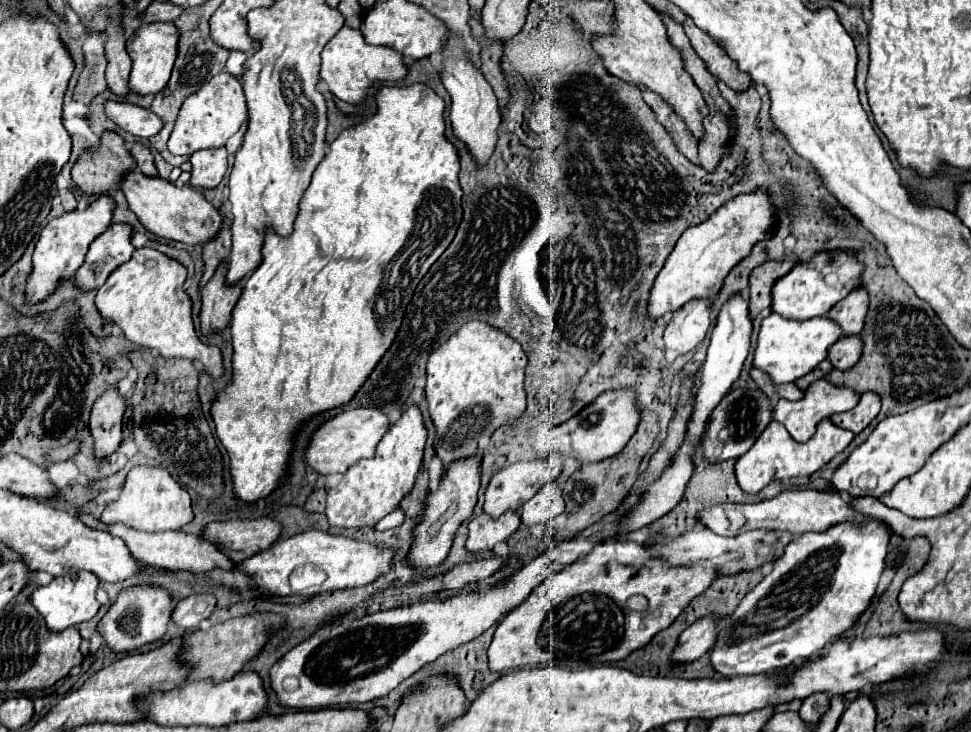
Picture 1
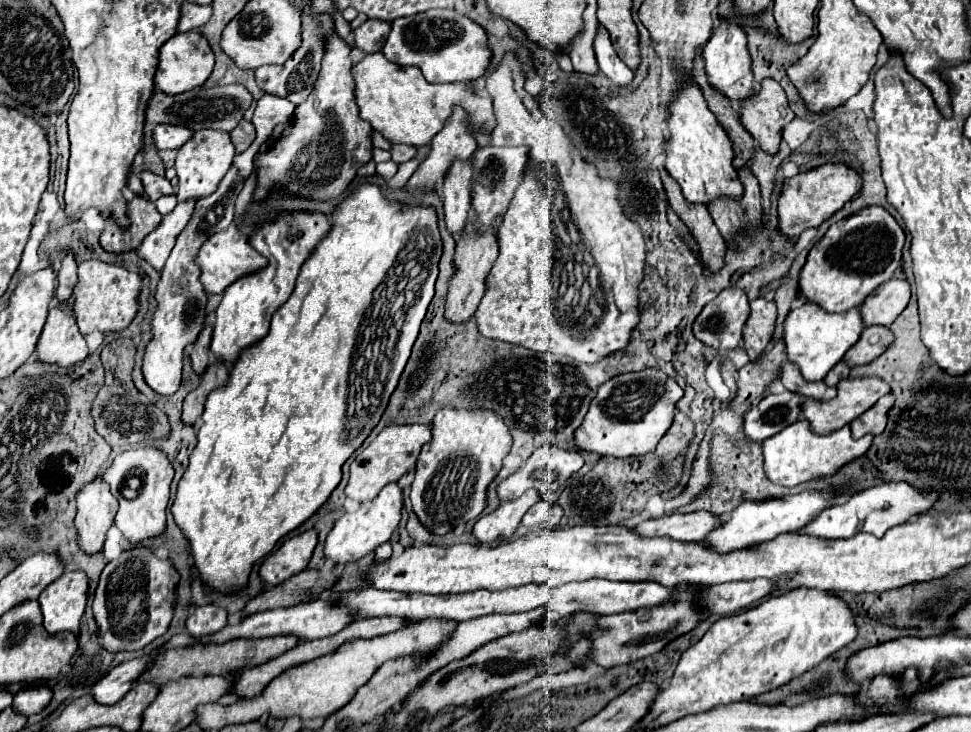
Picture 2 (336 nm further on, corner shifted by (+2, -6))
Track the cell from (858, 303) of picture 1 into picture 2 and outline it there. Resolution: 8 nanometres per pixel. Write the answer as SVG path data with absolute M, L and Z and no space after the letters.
M890 279L870 293L856 309L862 315L864 327L890 327L910 301L910 285L904 279Z

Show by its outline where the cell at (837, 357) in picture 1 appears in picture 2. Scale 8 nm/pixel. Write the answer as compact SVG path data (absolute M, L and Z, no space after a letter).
M866 327L862 331L862 337L848 349L844 363L850 367L866 365L880 357L886 351L886 345L890 345L892 333L888 327Z

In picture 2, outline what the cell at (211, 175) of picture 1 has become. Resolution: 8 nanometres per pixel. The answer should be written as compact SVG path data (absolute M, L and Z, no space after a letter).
M194 199L178 203L174 207L174 211L168 213L168 215L164 215L162 221L158 223L158 227L144 237L142 245L138 247L138 255L142 259L146 259L154 269L162 271L162 267L166 263L166 257L168 257L168 253L174 247L176 237L180 235L180 231L190 221L194 205L196 205Z

